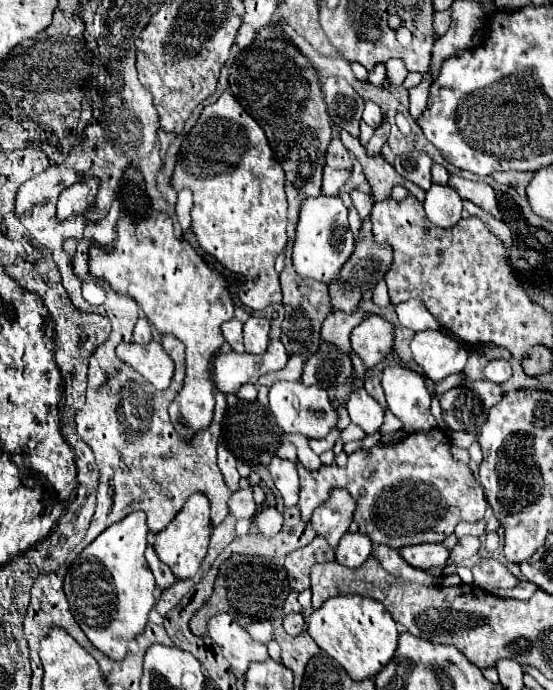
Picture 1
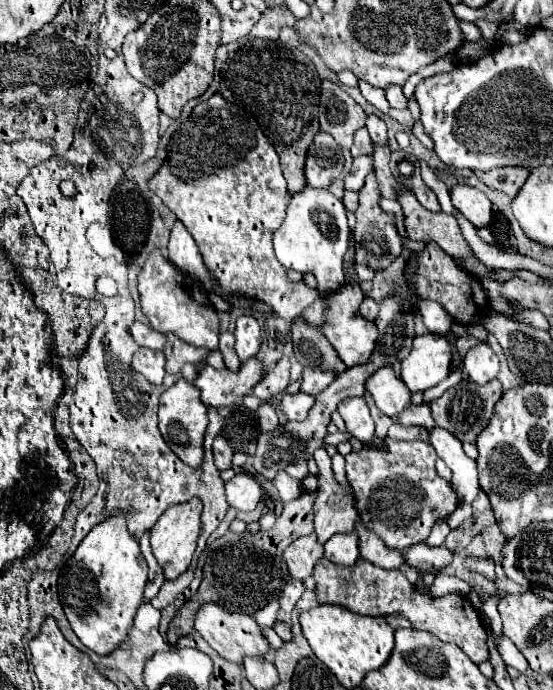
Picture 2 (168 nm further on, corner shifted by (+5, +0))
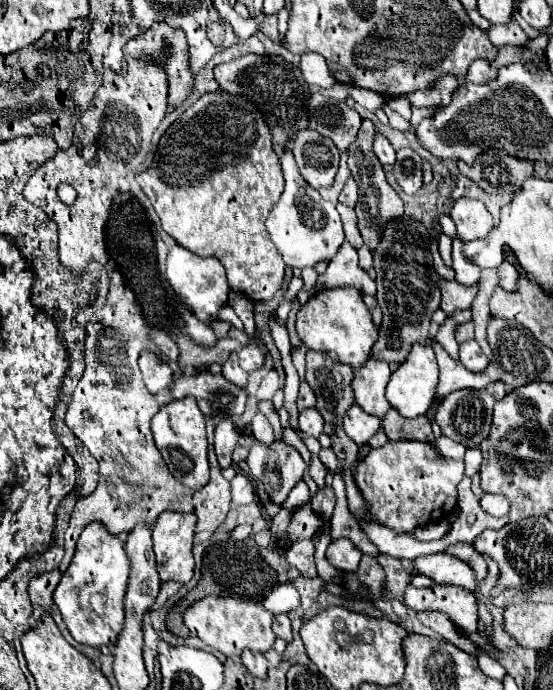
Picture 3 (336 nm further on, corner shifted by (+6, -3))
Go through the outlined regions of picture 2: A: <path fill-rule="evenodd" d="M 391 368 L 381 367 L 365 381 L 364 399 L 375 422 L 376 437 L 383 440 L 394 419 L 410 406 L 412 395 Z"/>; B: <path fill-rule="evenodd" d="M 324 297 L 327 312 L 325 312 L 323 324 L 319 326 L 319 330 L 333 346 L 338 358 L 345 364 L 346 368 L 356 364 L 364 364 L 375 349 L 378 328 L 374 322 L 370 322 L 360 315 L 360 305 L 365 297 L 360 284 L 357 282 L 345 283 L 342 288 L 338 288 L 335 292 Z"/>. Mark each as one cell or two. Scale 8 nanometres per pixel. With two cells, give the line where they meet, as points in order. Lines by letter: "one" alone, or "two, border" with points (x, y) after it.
A: two, border (366, 393), (381, 411), (393, 419)
B: one

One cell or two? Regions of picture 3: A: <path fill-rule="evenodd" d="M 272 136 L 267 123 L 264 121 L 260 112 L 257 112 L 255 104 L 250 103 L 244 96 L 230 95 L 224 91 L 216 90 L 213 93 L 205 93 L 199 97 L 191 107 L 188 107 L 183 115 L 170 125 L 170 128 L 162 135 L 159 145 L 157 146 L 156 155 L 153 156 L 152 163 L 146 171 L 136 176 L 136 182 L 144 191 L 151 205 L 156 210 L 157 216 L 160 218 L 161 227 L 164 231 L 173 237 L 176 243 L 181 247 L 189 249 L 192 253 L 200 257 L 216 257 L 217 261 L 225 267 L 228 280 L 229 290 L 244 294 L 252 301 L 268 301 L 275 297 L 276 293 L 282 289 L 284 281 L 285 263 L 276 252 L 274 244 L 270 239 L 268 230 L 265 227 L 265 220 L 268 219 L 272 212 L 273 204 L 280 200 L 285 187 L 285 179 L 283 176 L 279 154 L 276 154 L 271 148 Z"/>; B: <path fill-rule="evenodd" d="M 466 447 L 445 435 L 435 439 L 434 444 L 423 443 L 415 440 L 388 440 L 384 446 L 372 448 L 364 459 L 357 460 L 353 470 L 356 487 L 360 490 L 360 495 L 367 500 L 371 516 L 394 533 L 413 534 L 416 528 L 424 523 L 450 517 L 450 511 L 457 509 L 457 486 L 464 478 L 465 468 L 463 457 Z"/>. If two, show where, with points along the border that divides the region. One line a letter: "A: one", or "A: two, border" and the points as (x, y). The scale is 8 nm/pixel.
A: one
B: two, border (433, 444), (441, 456), (462, 459)

